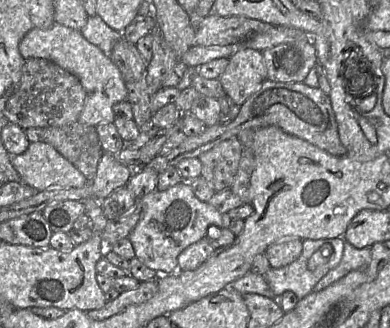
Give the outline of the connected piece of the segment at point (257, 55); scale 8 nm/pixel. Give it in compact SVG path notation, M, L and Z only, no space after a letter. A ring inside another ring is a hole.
M243 49L228 59L228 64L218 78L225 94L241 106L267 79L262 52Z

